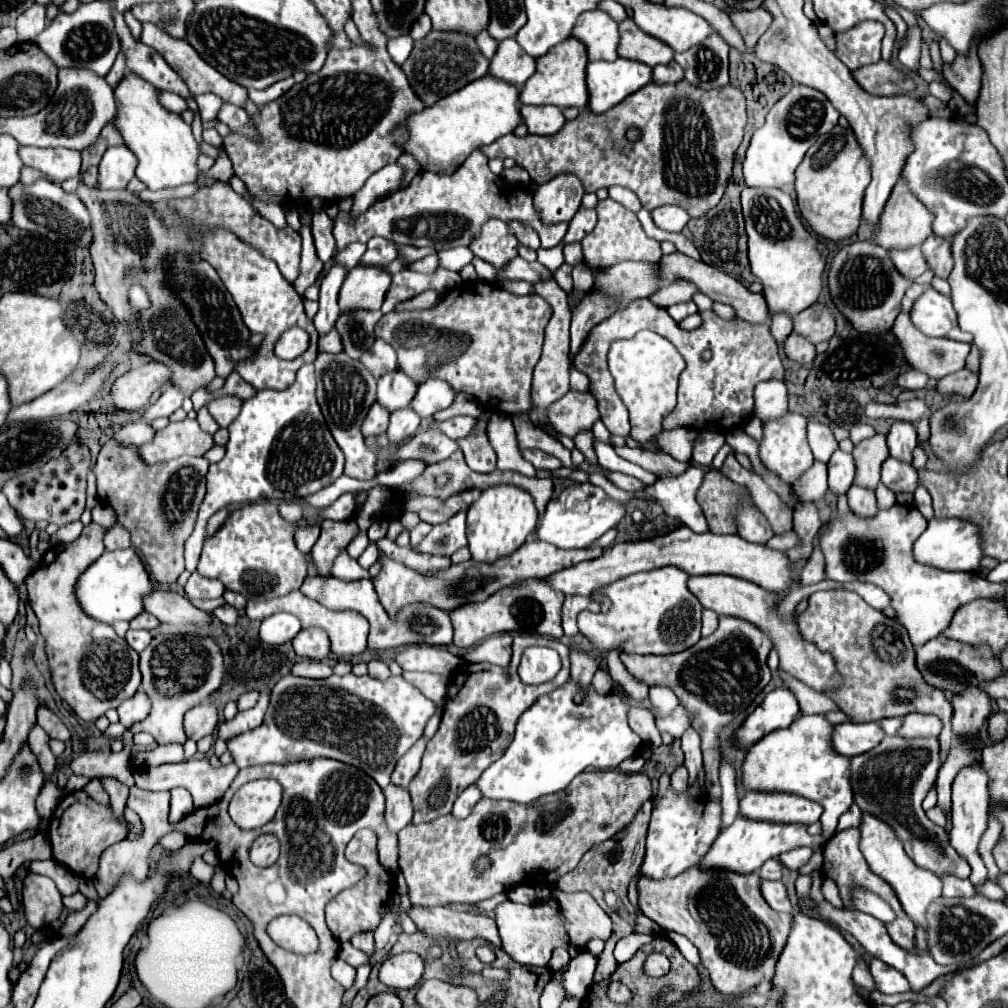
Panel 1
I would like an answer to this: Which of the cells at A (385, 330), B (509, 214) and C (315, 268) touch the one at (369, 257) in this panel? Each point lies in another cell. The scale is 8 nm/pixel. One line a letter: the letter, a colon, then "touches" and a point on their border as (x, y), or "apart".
A: apart
B: touches (385, 238)
C: apart

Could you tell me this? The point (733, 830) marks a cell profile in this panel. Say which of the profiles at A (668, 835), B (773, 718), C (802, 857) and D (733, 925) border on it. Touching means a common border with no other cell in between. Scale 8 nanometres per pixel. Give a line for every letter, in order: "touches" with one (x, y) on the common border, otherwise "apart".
A: touches (711, 845)
B: apart
C: touches (796, 848)
D: touches (727, 869)

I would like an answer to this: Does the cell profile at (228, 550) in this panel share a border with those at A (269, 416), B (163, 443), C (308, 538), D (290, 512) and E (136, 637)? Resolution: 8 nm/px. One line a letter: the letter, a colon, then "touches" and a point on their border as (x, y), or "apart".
A: touches (261, 499)
B: apart
C: touches (295, 541)
D: touches (284, 518)
E: apart

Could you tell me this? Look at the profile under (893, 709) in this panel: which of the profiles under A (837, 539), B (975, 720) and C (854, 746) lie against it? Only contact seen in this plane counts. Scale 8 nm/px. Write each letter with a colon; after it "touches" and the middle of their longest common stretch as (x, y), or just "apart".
A: touches (907, 632)
B: touches (952, 717)
C: touches (865, 722)

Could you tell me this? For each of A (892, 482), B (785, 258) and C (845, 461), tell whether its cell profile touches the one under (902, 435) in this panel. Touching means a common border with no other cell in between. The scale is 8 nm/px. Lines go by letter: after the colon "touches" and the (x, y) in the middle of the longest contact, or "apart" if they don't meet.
A: touches (900, 459)
B: apart
C: apart

